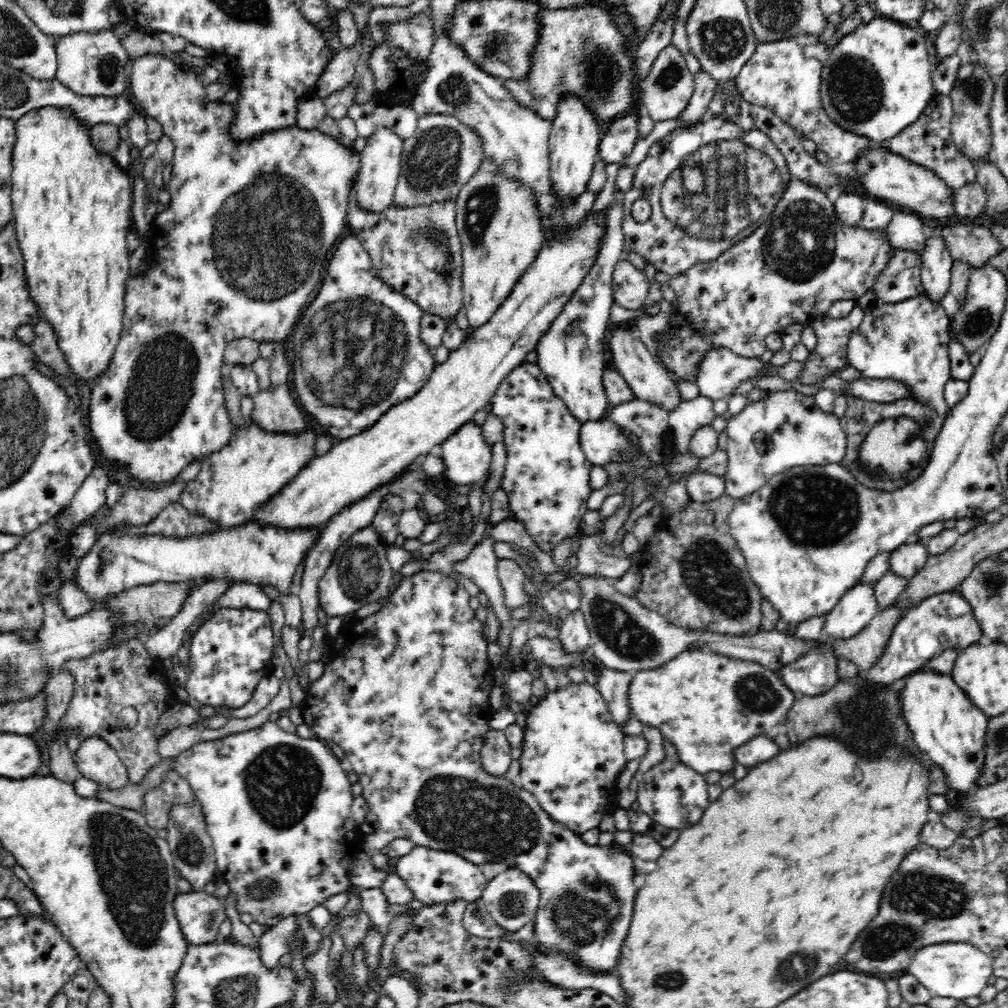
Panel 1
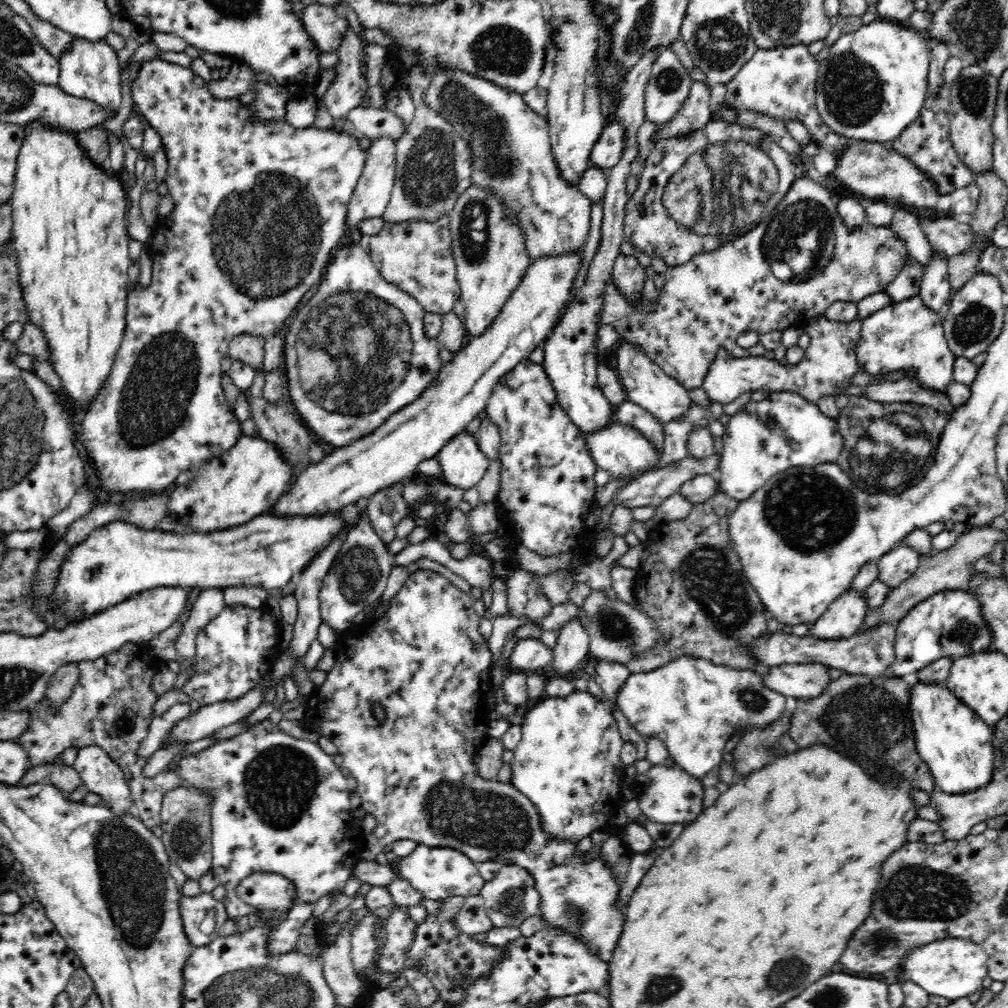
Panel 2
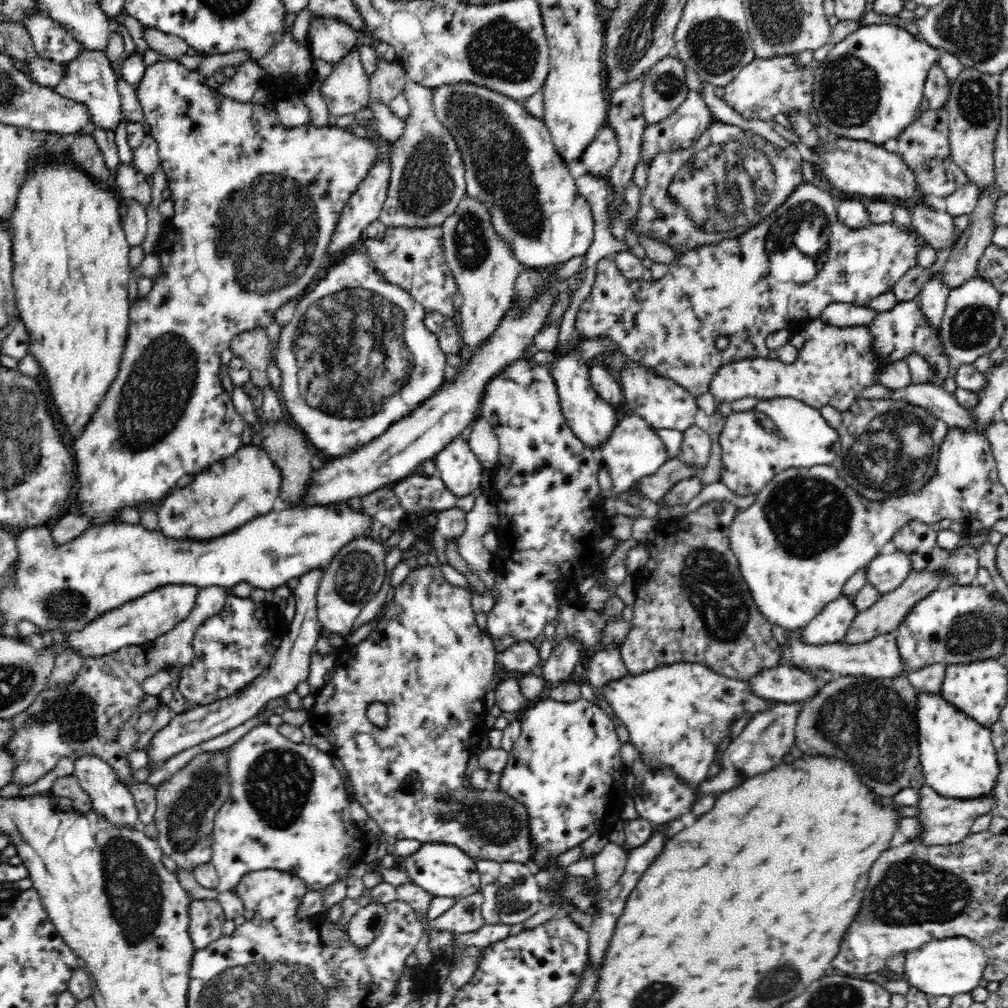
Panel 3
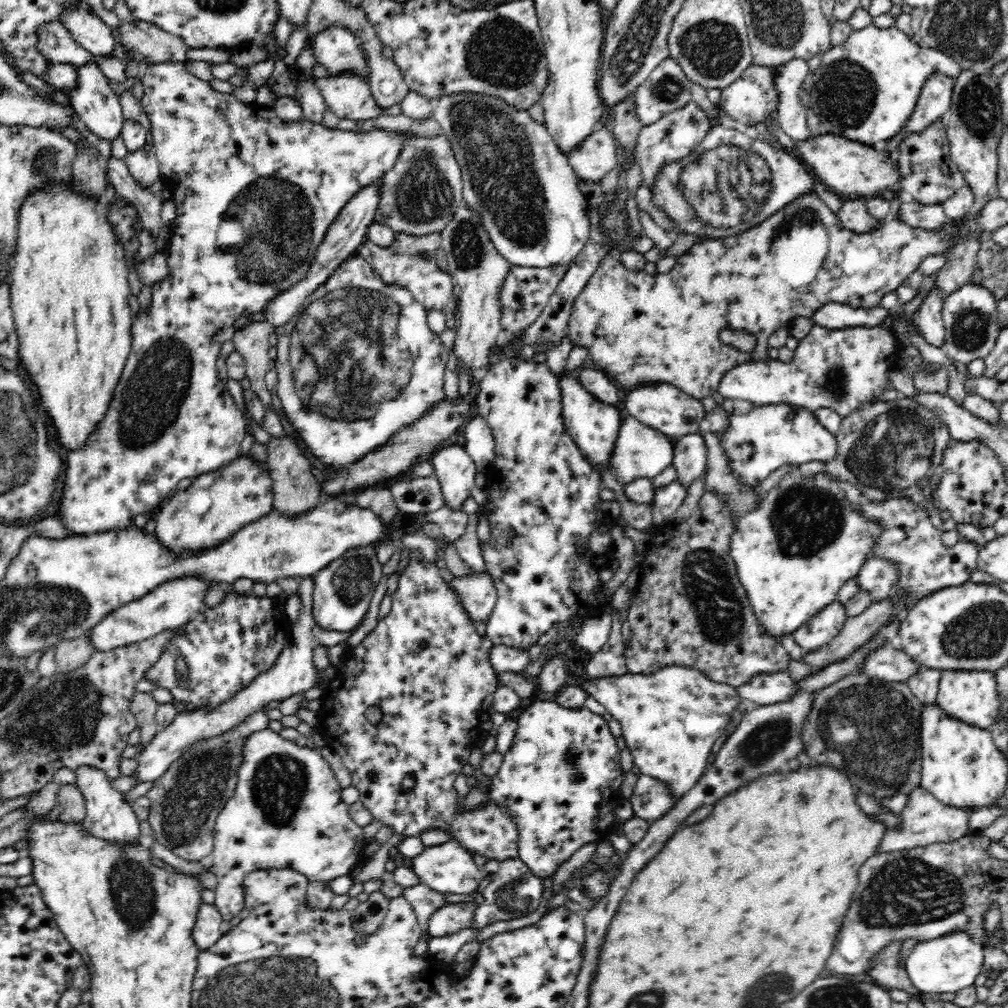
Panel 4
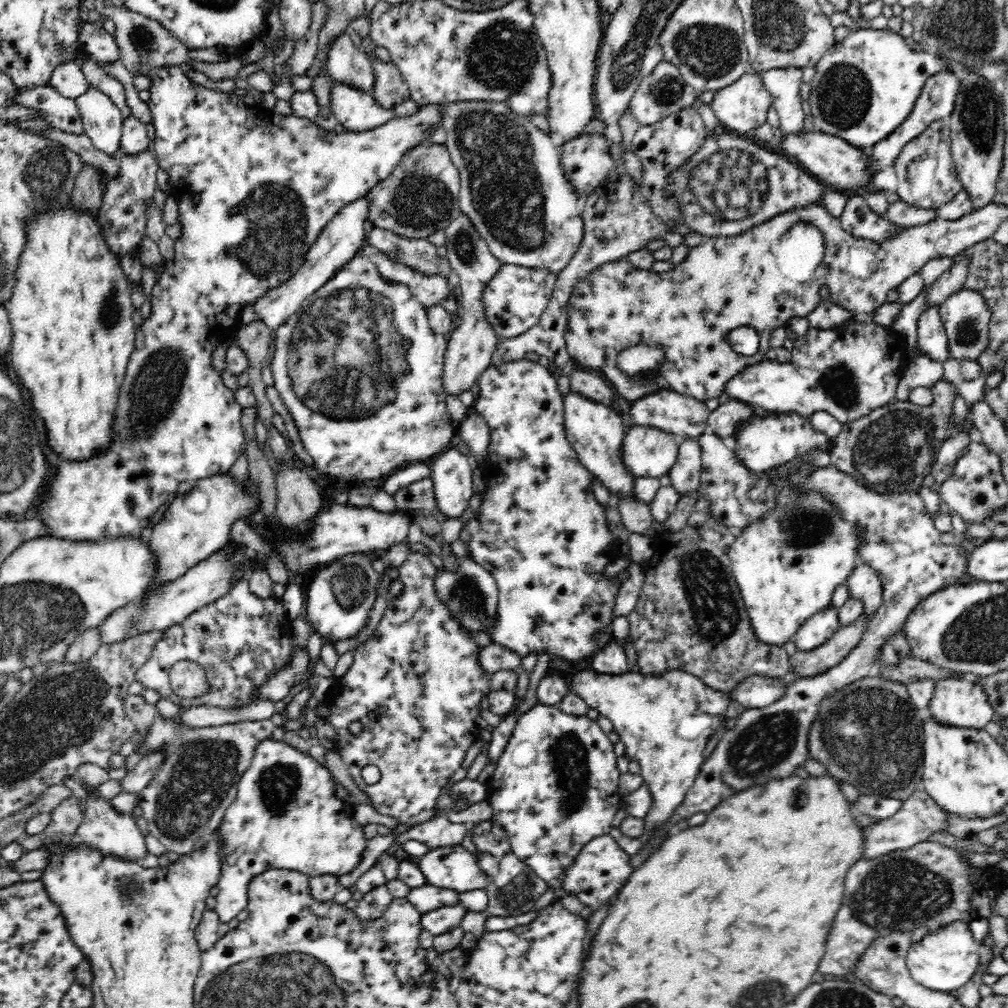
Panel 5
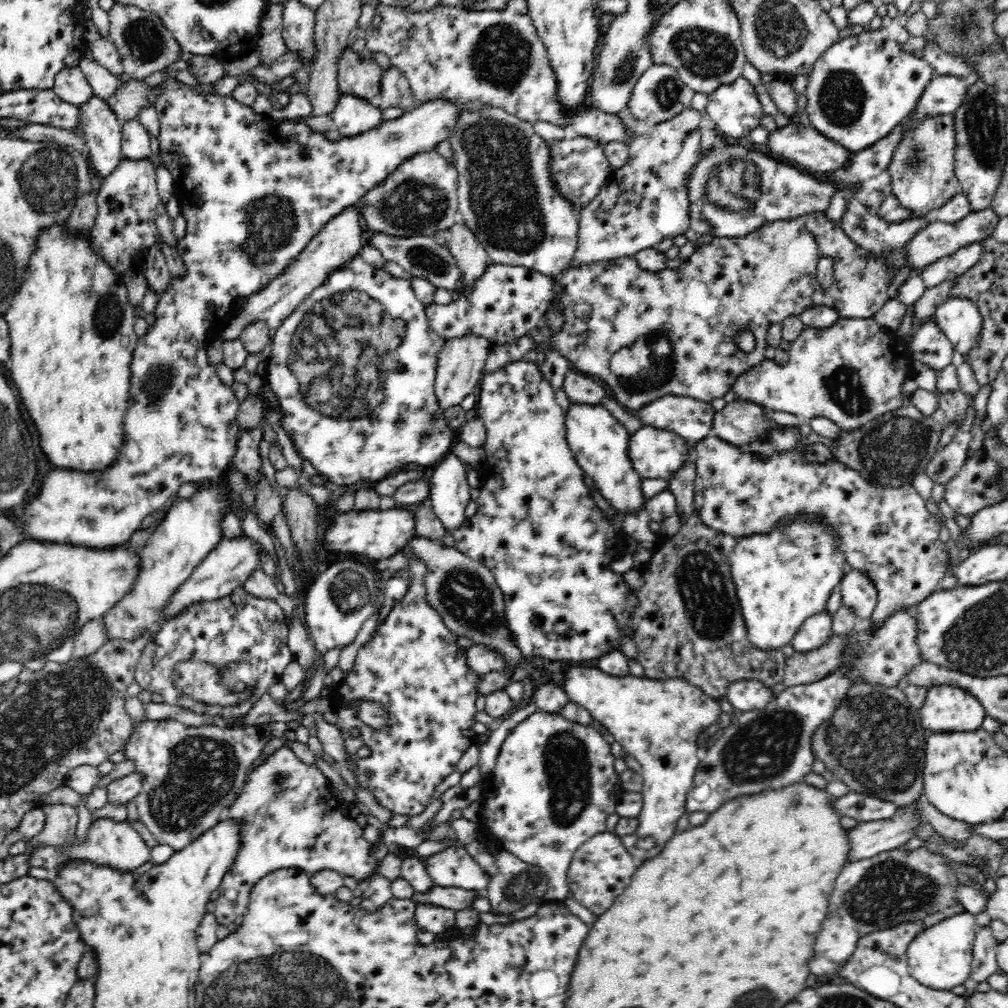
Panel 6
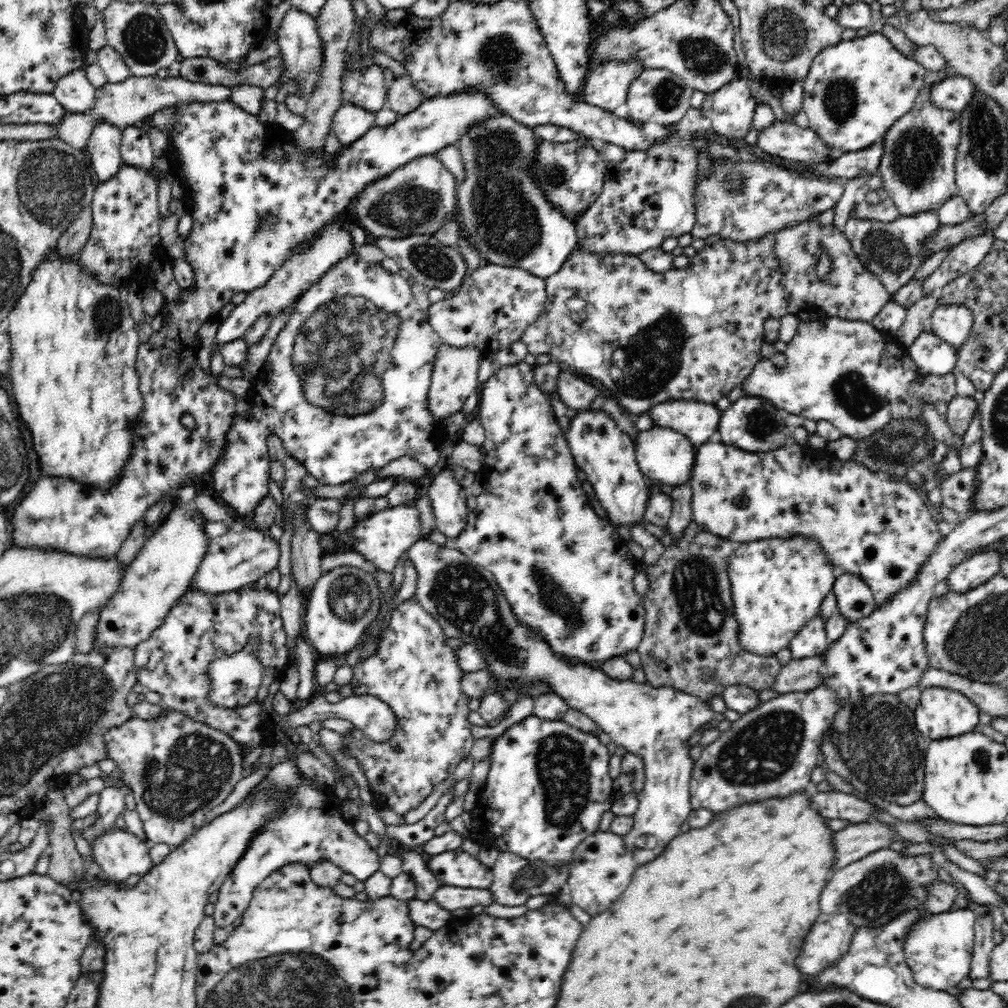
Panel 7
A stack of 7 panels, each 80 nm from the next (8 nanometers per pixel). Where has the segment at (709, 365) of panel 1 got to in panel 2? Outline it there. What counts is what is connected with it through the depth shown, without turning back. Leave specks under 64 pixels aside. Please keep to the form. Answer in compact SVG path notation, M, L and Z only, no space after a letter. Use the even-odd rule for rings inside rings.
M825 316L813 319L810 324L804 325L804 332L810 337L810 341L803 350L801 360L796 364L782 364L765 356L736 358L728 355L724 348L720 348L706 373L703 389L712 402L722 404L734 402L745 392L751 394L761 390L768 394L792 392L816 404L822 397L832 397L836 406L843 409L849 401L850 394L846 391L853 385L853 378L865 372L865 368L856 358L861 328L860 319L852 322L834 322Z

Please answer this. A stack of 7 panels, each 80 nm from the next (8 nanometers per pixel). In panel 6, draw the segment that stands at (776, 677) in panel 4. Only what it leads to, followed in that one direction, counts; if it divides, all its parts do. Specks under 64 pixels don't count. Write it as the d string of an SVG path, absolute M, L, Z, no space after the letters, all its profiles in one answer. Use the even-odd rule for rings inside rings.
M756 679L733 682L728 686L724 699L742 712L760 710L775 697L770 689Z

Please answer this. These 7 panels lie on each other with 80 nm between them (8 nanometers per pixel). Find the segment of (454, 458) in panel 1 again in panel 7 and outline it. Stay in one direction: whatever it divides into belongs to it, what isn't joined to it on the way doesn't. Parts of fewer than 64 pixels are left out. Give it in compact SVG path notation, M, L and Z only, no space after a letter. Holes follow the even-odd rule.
M454 466L442 470L438 476L424 487L430 497L438 530L449 542L462 534L467 526L469 509L467 507L468 491L464 491L454 480Z

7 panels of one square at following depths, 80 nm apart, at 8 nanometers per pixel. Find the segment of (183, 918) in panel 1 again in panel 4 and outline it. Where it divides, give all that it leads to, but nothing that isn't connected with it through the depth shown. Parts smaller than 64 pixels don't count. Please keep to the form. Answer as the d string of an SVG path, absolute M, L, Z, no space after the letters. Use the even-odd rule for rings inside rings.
M202 903L194 925L193 938L201 951L210 949L223 934L220 932L220 923L223 918L214 904Z

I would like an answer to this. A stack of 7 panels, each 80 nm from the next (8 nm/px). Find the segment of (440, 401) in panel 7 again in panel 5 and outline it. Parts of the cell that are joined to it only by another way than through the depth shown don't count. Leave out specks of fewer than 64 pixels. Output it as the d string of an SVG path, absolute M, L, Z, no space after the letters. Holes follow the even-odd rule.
M462 212L445 228L445 236L448 261L460 278L456 295L459 299L461 323L447 336L444 366L442 366L442 393L446 396L459 396L465 391L470 391L474 382L490 366L492 362L490 358L499 343L494 335L494 329L486 321L480 298L484 290L482 286L486 286L486 282L490 282L490 276L498 272L500 262L490 253L486 241L478 236L472 221Z

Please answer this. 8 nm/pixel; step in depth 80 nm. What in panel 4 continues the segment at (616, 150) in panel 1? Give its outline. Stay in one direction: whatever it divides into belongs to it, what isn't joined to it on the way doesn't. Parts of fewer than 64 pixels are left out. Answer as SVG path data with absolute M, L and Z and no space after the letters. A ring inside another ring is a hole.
M606 128L588 134L566 157L579 181L600 183L617 166L614 136Z

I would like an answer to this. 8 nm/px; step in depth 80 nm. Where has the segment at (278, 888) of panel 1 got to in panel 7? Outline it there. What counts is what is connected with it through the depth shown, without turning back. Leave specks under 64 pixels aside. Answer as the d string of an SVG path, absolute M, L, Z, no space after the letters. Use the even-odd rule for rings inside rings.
M289 760L272 768L268 776L259 783L259 788L270 784L279 788L289 786L295 790L295 795L291 805L262 827L250 841L245 853L238 859L236 866L219 888L212 916L216 928L226 927L243 916L257 886L274 870L290 862L303 862L311 867L318 858L327 858L343 872L352 874L357 880L362 881L379 870L381 857L366 843L364 837L360 837L354 831L353 823L343 819L339 803L333 799L332 794L314 789L314 785L310 785L310 781L303 776L300 781L298 772L296 763Z

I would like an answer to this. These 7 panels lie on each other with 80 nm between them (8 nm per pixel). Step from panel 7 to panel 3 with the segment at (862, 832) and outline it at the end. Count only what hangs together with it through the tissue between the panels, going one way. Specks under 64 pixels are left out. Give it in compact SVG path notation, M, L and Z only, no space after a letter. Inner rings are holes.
M926 784L917 789L916 795L918 795L918 802L914 806L917 808L917 814L913 817L921 825L921 830L913 838L895 837L893 845L897 845L898 843L922 843L922 845L932 846L960 842L971 833L970 827L974 824L974 820L978 816L982 816L984 812L994 811L992 810L993 795L960 801L956 798L944 798Z

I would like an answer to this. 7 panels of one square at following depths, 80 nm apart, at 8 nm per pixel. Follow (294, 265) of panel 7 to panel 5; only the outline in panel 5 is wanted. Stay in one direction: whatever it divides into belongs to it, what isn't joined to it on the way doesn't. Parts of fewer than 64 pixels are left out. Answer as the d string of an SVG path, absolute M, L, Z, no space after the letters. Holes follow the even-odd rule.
M359 198L340 209L338 214L326 224L325 229L321 230L318 238L315 238L312 246L307 250L305 262L290 274L284 282L274 286L258 300L254 300L253 312L256 320L265 322L269 327L276 329L282 326L307 299L310 298L321 286L324 286L337 270L355 258L366 244L368 223L368 199Z

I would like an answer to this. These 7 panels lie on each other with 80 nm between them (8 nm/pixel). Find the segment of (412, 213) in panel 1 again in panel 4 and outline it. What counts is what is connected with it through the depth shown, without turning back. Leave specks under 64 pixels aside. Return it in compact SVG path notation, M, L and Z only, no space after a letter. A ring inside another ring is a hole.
M396 233L395 243L391 247L380 247L372 241L364 241L358 248L357 254L365 259L388 284L395 284L407 288L412 296L426 307L426 310L438 309L445 314L448 327L458 325L458 317L454 317L457 310L456 296L454 295L453 277L443 272L437 265L434 254L441 248L441 233L432 233L426 236L415 237L406 233ZM424 250L432 260L425 262L419 258L419 253Z

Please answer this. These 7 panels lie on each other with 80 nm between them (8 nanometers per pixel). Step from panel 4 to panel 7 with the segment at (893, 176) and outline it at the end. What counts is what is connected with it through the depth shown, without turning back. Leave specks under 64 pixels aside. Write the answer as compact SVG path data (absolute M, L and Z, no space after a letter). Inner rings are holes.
M775 120L759 131L755 150L766 156L783 159L787 164L830 160L830 147L809 128L800 128L794 121Z

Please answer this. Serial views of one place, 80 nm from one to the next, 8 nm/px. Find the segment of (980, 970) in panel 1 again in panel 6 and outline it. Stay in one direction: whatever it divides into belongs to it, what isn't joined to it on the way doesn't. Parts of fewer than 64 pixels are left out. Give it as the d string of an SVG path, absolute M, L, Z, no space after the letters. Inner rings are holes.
M964 910L944 918L930 927L922 928L907 949L911 977L920 985L937 990L951 991L954 986L964 985L973 970L973 945L977 920Z

